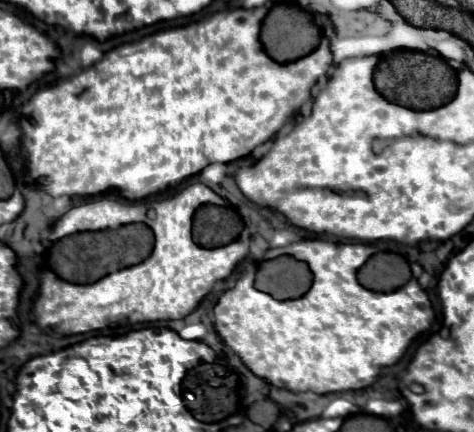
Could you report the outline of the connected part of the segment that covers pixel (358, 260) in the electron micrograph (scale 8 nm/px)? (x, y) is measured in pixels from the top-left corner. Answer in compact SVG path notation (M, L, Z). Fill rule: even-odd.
M305 239L285 247L269 249L265 257L291 255L309 265L313 273L313 283L307 295L293 301L275 301L271 295L261 293L254 287L257 266L246 263L245 269L233 289L225 291L217 301L213 315L213 327L221 341L233 349L235 355L253 371L257 377L265 379L273 387L287 391L313 391L317 395L355 391L369 387L377 375L401 359L409 343L433 321L431 301L413 277L407 285L389 293L369 291L359 285L357 271L359 267L377 252L377 247L367 243L344 243L323 241L323 239Z

